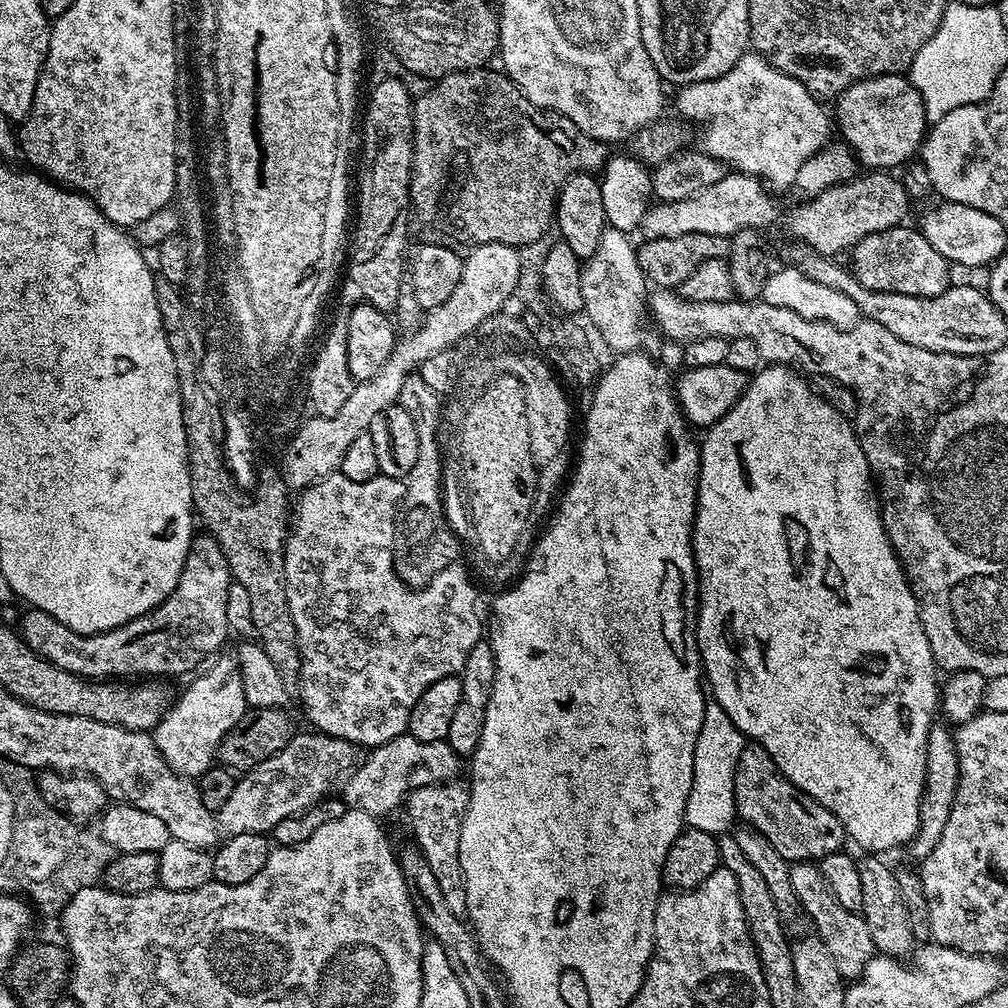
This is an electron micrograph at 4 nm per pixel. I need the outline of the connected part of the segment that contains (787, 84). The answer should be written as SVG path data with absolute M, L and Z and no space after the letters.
M749 50L744 53L742 58L738 58L736 65L726 73L724 76L719 76L717 80L707 80L706 82L698 82L697 84L685 84L679 89L680 92L676 96L676 108L681 112L679 115L685 121L700 120L700 140L703 151L713 156L716 160L720 161L722 165L727 166L729 169L745 172L751 176L756 176L762 181L769 189L777 190L776 188L792 188L796 182L796 175L798 170L802 170L802 166L806 161L820 151L829 143L828 137L828 118L830 122L830 112L823 108L825 106L819 99L812 96L811 92L800 81L790 78L790 74L782 74L782 70L778 70L770 63L767 58L761 56L755 50Z

